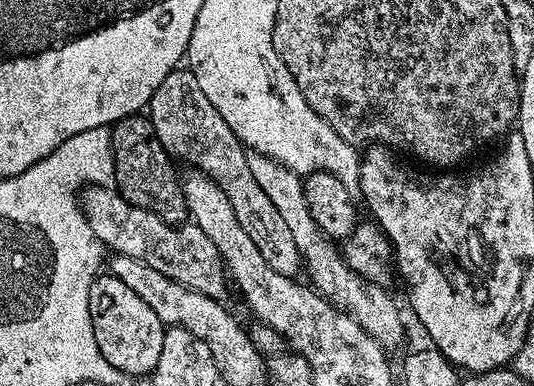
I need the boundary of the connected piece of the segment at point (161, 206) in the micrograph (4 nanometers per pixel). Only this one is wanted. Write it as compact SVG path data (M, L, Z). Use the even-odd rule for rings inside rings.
M137 113L125 119L119 119L112 124L110 130L116 174L115 190L120 192L127 203L138 209L146 209L146 213L154 213L154 217L166 221L166 225L183 227L189 222L190 216L182 179L179 174L176 176L177 164L172 156L168 154L162 141L158 141L152 120L147 114Z

